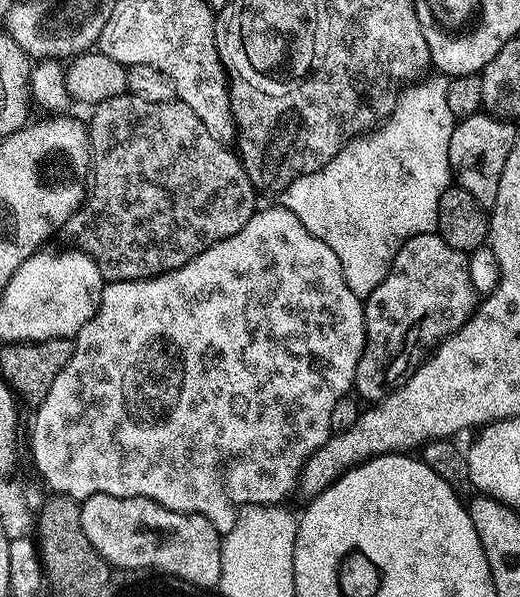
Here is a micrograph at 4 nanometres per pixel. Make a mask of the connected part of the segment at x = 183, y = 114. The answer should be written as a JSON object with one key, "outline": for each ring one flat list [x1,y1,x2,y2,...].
{"outline":[[124,93,117,97,109,97,109,101,94,104,92,111,95,112,92,113,91,119,89,118,89,134,91,136,93,182,90,184,86,199,83,200,83,205,78,207,74,215,69,216,67,222,63,224,61,235,71,242,68,244,85,252,94,261,97,269,101,269,104,280,124,283,137,279,152,279,154,275,164,275,175,271,205,249,209,249,217,241,225,241,229,237,233,237,233,233,237,233,237,229,241,229,245,225,245,221,249,221,249,217,255,214,257,192,245,173,242,158,228,144,209,137,209,129,205,129,205,125,201,125,201,117,197,117,197,113,193,113,193,109,189,109,189,105,178,101,169,103,141,101,141,97]]}

